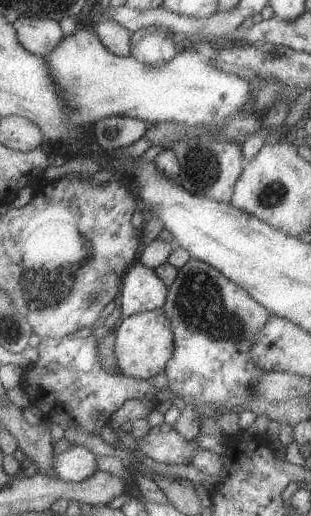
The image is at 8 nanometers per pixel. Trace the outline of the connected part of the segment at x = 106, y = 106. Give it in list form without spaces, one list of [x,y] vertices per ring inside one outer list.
[[[76,30],[72,35],[65,37],[63,43],[51,55],[47,55],[45,60],[50,65],[51,76],[55,77],[55,82],[63,93],[63,100],[72,104],[78,124],[84,126],[96,125],[110,116],[128,116],[148,123],[181,123],[189,128],[212,126],[222,124],[230,116],[239,116],[239,112],[244,111],[243,108],[254,94],[245,79],[216,69],[211,62],[191,48],[179,52],[170,63],[148,65],[132,55],[122,57],[112,53],[94,30]]]

